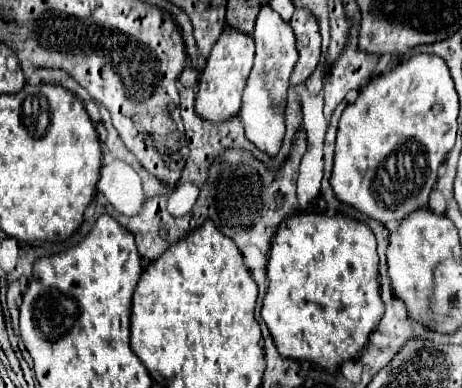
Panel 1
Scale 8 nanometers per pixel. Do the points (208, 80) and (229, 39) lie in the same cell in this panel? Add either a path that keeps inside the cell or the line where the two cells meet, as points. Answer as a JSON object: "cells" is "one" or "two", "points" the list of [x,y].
{"cells":"one","points":[[219,49]]}

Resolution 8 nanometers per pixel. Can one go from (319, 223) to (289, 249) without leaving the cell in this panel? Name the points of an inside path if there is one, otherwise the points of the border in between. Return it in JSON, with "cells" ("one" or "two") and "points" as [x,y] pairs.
{"cells":"one","points":[[318,246]]}

